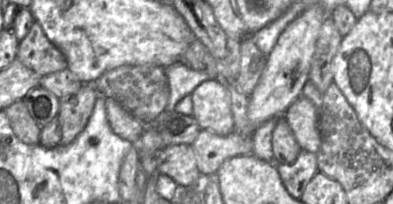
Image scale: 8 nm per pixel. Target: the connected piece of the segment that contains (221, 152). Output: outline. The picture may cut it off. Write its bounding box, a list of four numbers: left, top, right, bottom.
[192,129,253,175]

